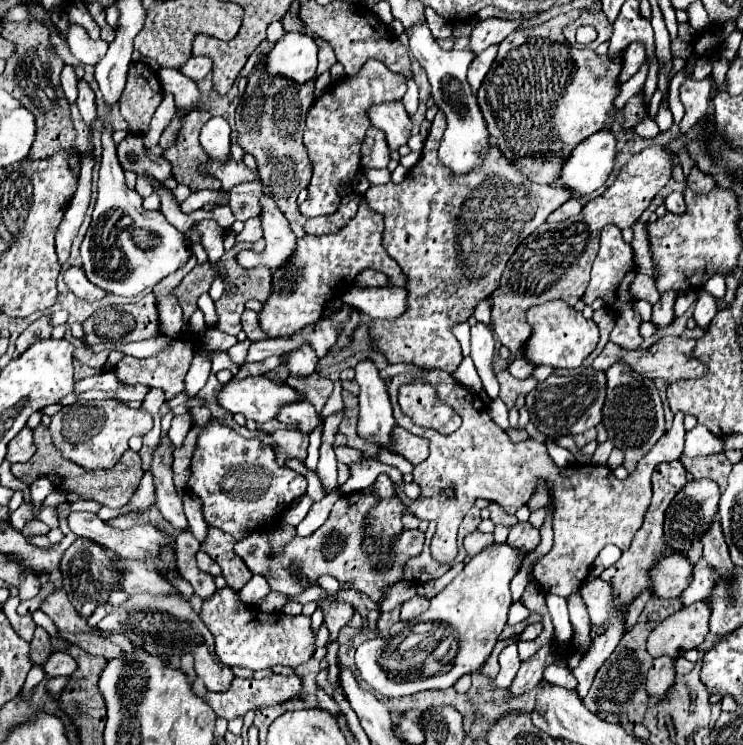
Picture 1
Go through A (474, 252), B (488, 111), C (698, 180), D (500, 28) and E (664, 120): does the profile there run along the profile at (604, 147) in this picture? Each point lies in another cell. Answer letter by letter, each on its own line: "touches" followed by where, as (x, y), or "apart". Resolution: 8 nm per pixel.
A: touches (565, 189)
B: touches (573, 147)
C: apart
D: apart
E: apart

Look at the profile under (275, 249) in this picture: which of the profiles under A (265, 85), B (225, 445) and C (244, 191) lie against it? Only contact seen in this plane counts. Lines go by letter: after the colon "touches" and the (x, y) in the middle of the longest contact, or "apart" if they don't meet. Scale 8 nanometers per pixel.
A: touches (273, 201)
B: apart
C: touches (259, 204)

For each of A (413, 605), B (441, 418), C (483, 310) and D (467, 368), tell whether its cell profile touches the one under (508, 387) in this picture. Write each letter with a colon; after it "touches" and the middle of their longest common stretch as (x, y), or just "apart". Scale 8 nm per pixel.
A: apart
B: apart
C: apart
D: apart

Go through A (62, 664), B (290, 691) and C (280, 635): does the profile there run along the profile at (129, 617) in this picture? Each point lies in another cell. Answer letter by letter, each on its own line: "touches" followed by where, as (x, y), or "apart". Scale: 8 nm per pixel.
A: apart
B: touches (225, 689)
C: touches (213, 642)

